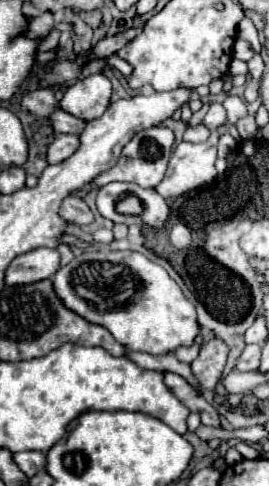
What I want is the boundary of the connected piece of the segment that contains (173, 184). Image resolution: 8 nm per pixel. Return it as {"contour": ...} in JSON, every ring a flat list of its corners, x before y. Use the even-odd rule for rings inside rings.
{"contour":[[222,126,210,134,206,142,190,144,180,142,176,144,166,176,156,186,156,192,164,198,176,198,184,192,190,192,210,180,216,178,216,144,218,136,226,132,228,126]]}

